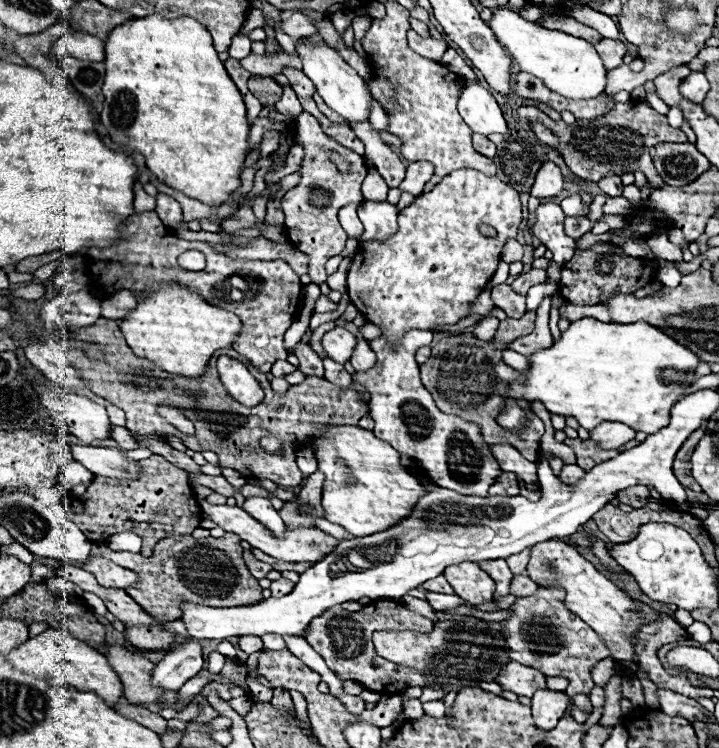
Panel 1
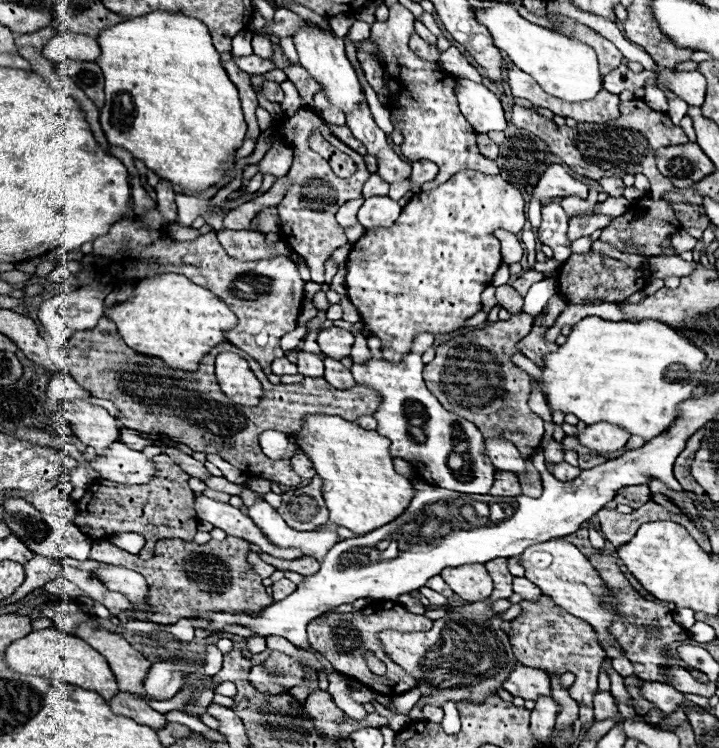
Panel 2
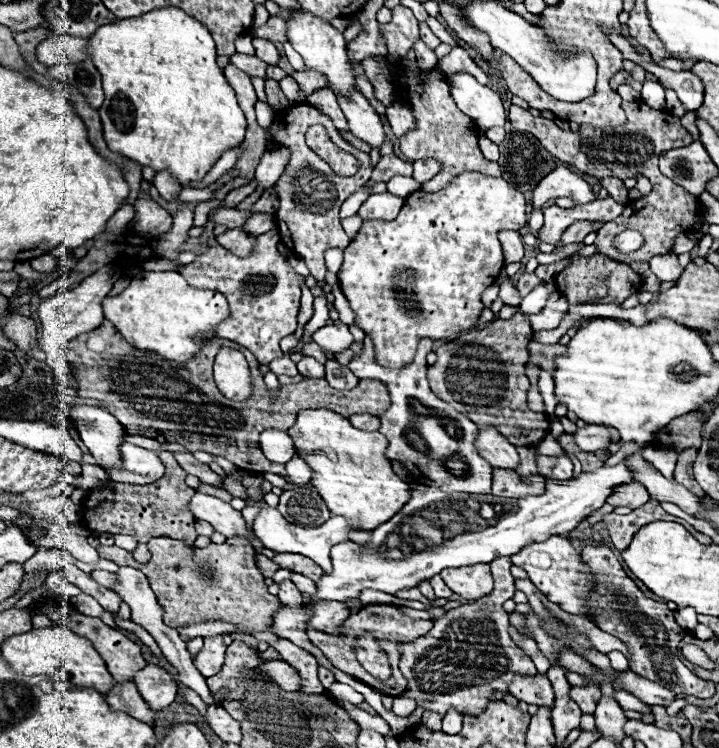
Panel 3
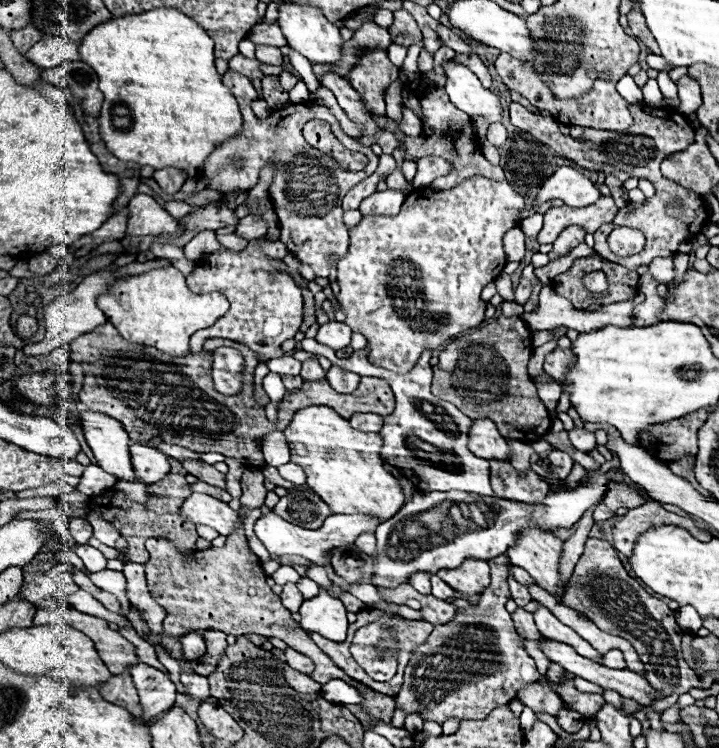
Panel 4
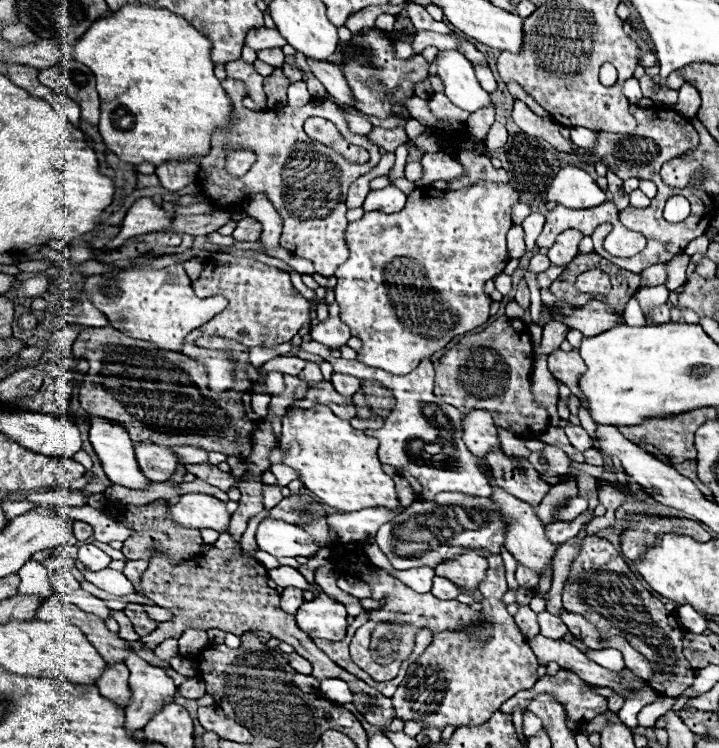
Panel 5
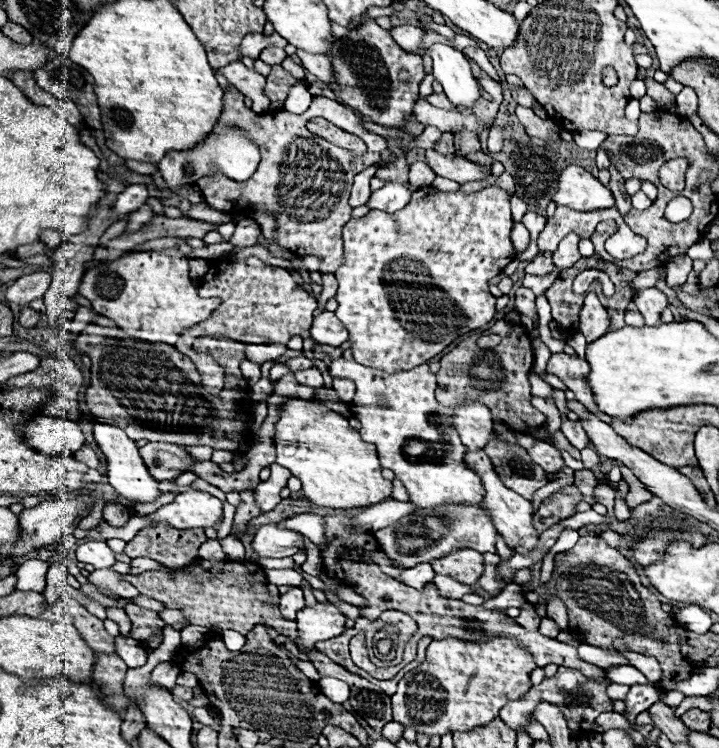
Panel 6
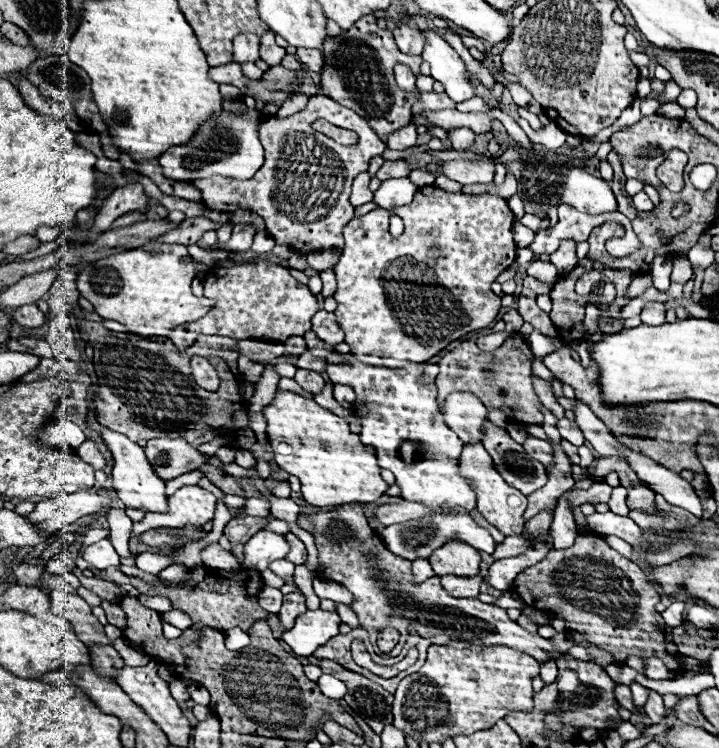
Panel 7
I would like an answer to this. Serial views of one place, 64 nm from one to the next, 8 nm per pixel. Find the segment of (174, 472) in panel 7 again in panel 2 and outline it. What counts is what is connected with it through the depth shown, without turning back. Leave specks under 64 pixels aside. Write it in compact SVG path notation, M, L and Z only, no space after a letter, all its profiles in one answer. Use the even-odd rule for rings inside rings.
M114 442L106 456L96 456L90 462L104 480L120 484L144 484L156 476L154 460L144 456L140 450L132 450L122 442Z

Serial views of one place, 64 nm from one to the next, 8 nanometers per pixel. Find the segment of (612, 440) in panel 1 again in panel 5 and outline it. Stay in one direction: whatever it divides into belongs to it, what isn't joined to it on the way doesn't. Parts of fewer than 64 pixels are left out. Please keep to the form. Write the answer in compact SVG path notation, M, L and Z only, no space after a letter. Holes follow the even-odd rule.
M568 422L568 424L564 426L564 430L566 430L566 436L570 438L570 442L572 442L572 446L574 446L576 450L584 452L584 450L588 450L588 448L594 446L594 440L588 436L588 432L586 432L582 426L576 426L576 424Z

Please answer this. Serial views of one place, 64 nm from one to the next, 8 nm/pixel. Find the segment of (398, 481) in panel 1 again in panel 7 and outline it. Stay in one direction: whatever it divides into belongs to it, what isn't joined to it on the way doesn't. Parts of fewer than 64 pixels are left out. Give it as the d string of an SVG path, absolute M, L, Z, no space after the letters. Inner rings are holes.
M278 390L276 398L262 410L262 414L268 424L266 434L276 454L276 464L302 482L302 494L308 504L368 504L386 492L388 484L380 476L372 446L364 446L358 434L350 432L348 422L318 406L312 398Z

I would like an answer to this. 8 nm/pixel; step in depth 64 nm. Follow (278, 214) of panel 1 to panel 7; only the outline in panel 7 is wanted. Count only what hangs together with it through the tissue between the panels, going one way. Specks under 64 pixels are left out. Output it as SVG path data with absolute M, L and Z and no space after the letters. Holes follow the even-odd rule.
M236 224L234 230L232 230L232 236L230 240L226 242L226 248L232 250L232 252L242 252L242 250L248 250L252 246L252 238L254 238L256 230L252 226L246 226L246 224Z

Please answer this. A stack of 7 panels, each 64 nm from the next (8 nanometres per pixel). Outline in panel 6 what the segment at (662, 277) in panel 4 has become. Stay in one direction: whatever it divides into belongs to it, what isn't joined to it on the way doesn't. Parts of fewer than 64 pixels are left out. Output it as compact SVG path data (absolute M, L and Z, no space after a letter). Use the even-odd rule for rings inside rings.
M646 270L646 272L638 272L638 276L634 278L634 290L644 290L644 288L652 288L658 280L658 270Z

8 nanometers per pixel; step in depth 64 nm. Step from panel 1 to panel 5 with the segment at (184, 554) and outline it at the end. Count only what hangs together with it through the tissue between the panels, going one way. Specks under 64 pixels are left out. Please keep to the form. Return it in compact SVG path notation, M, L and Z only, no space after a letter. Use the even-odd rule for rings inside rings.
M260 476L244 480L244 484L240 484L240 492L242 492L242 498L238 502L238 510L230 518L230 534L236 542L240 542L240 536L244 534L246 522L264 510L262 508L262 480L260 480ZM210 550L202 556L198 554L180 564L174 564L172 560L164 556L154 556L150 558L150 566L140 578L140 588L142 588L142 594L154 600L158 606L172 610L174 618L166 624L160 624L152 634L144 636L140 642L144 642L150 650L154 650L160 642L164 642L170 636L178 638L186 628L202 628L202 630L218 628L224 632L232 632L236 636L242 636L244 632L250 632L250 630L268 632L274 638L280 638L282 642L292 644L302 658L310 660L314 666L312 670L314 678L346 680L354 694L356 710L372 726L386 728L394 720L392 700L386 698L382 692L378 692L374 686L368 686L366 682L358 680L350 672L344 672L344 668L340 668L328 656L324 656L324 652L320 652L320 648L316 648L316 644L304 632L300 632L300 628L296 626L296 618L288 616L280 608L280 594L268 588L266 582L268 582L266 568L258 560L246 554Z

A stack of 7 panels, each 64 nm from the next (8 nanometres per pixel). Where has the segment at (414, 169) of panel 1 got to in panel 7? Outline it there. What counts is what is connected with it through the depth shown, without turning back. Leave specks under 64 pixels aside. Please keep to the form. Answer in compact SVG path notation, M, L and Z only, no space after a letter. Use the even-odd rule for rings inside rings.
M450 160L440 162L442 174L460 184L490 184L494 180L494 164L490 160Z

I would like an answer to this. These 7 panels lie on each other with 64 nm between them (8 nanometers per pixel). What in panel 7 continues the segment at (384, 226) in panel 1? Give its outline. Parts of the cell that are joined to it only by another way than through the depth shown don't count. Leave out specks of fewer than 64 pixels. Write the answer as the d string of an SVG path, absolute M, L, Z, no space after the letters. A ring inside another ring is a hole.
M390 178L384 180L382 186L374 192L374 202L380 208L398 208L412 202L416 190L418 188L416 184L412 184L410 178Z

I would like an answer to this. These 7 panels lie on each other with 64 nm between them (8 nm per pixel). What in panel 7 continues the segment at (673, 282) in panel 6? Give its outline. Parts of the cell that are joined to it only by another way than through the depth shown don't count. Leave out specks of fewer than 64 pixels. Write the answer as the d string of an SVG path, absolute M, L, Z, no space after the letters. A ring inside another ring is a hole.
M674 260L670 280L672 280L672 282L678 282L678 284L686 284L690 278L692 278L690 262L688 262L688 260Z

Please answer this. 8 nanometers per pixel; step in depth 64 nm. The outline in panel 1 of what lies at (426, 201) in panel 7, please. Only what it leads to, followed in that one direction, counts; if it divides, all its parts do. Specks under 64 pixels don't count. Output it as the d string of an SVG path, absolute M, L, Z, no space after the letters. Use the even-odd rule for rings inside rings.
M456 170L450 176L446 176L440 184L436 184L432 192L424 192L424 194L416 196L416 200L408 208L400 210L400 214L398 214L398 230L390 238L374 240L374 242L362 242L360 244L360 248L356 250L356 254L352 258L352 264L348 268L348 296L350 296L350 302L358 308L358 312L370 324L378 326L382 330L382 336L386 340L390 340L390 342L402 340L404 332L410 332L410 330L432 330L436 326L452 326L452 324L456 324L458 320L462 320L462 318L466 318L470 314L472 302L478 298L478 294L484 290L484 286L488 284L488 280L494 276L494 272L498 268L500 252L502 252L504 242L518 234L518 226L520 224L522 224L522 202L520 202L520 194L510 184L504 184L498 176L486 176L486 174L478 172L478 170ZM480 224L496 228L498 236L496 238L482 236L480 230L478 230Z

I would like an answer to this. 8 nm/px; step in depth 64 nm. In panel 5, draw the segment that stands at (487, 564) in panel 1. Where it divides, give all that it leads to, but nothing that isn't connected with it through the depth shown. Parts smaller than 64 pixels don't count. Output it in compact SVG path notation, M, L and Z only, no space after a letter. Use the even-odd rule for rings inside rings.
M500 554L488 556L488 572L478 590L482 592L482 612L490 626L464 628L458 632L434 634L430 646L406 672L396 694L392 696L396 718L402 722L414 720L422 730L444 726L460 728L464 724L484 724L508 698L520 690L530 690L536 682L538 660L526 638L514 624L514 618L500 602L508 590L504 564Z

